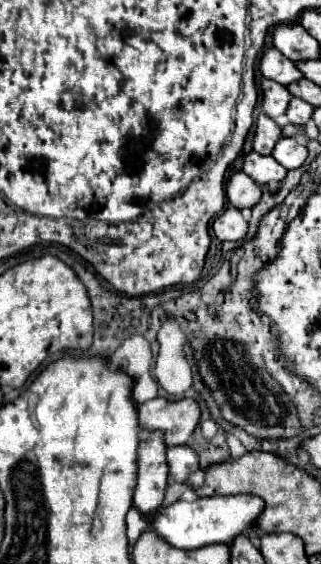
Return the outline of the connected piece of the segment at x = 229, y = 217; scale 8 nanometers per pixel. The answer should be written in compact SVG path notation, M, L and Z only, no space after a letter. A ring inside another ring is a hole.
M228 206L220 216L216 216L212 228L220 240L242 240L248 232L248 222L238 208Z

